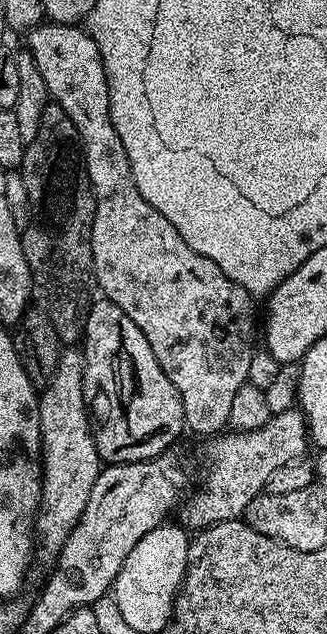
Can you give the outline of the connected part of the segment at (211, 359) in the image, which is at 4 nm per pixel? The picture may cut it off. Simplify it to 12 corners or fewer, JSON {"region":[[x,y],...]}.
{"region":[[85,27],[25,47],[82,144],[94,280],[189,431],[227,427],[255,301],[136,190]]}

